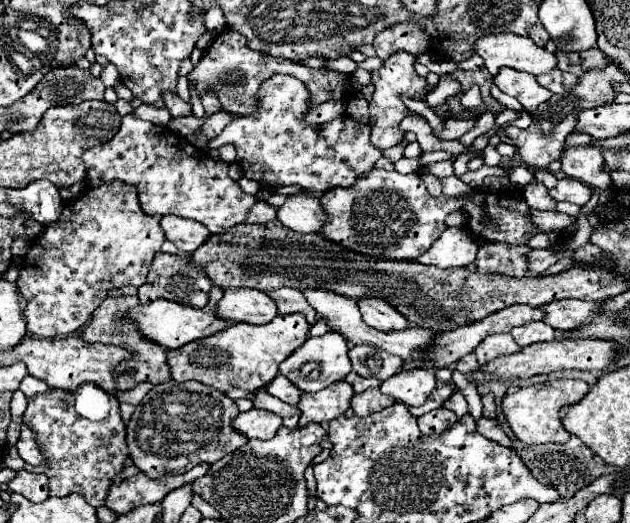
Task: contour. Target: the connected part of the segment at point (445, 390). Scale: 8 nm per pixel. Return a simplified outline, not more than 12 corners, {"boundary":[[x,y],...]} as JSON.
{"boundary":[[436,369],[436,389],[422,407],[408,407],[416,419],[444,405],[454,393],[452,371]]}

